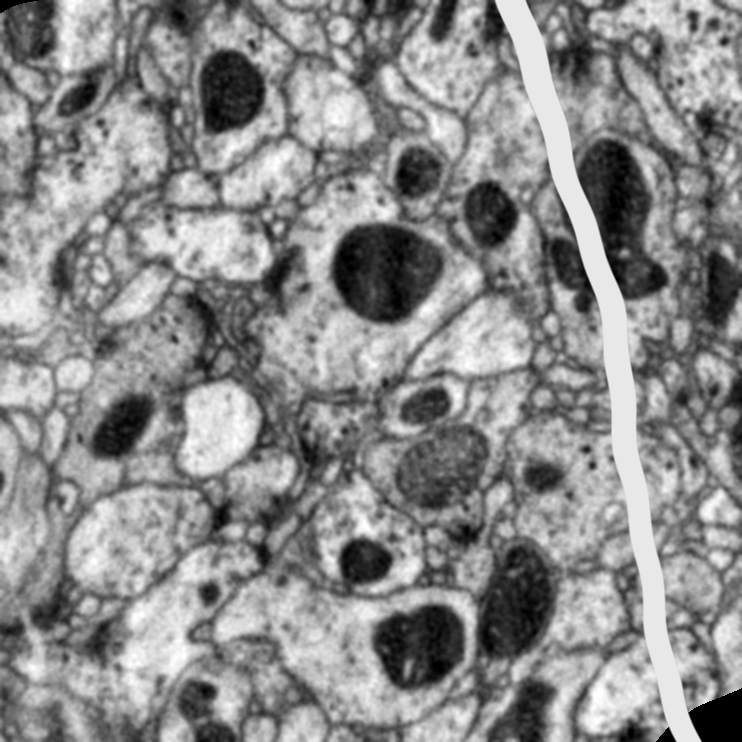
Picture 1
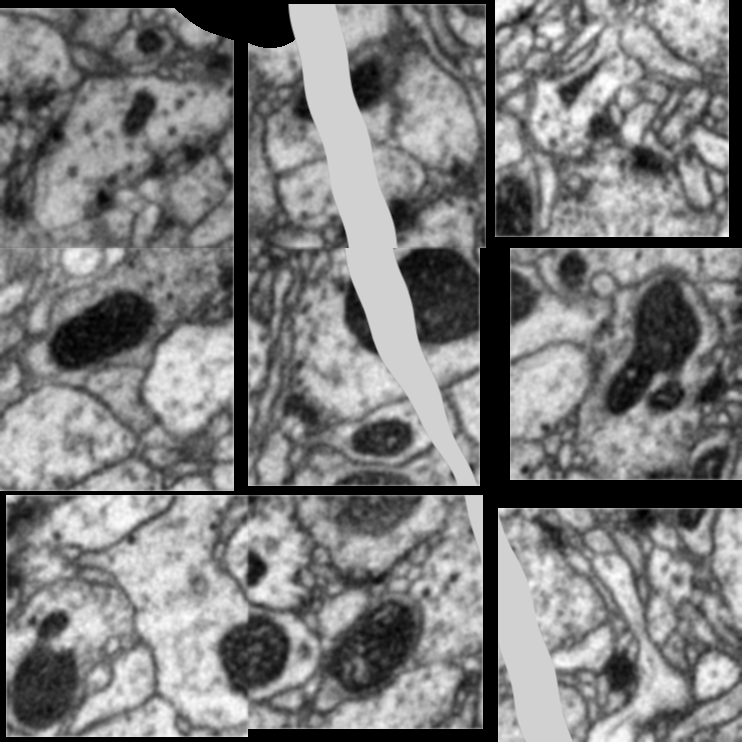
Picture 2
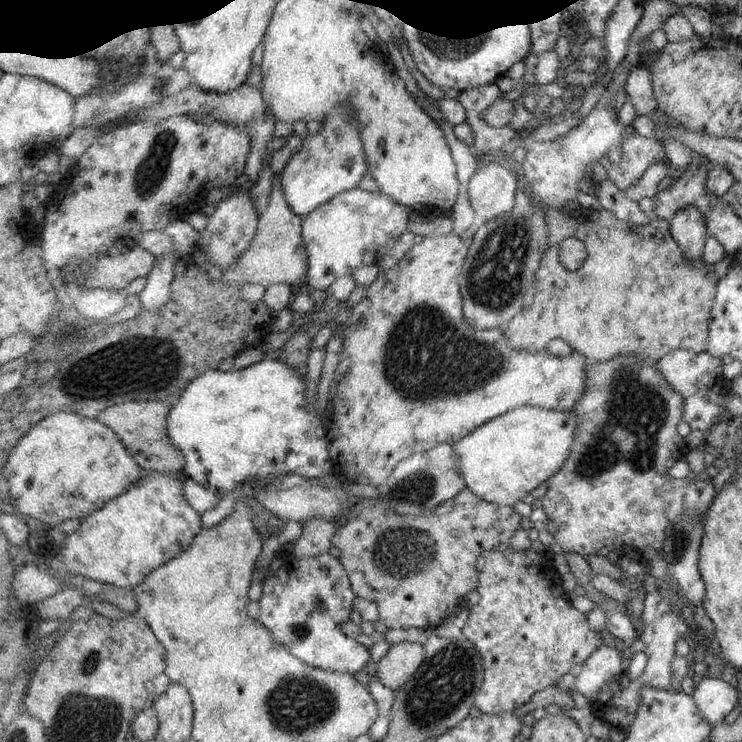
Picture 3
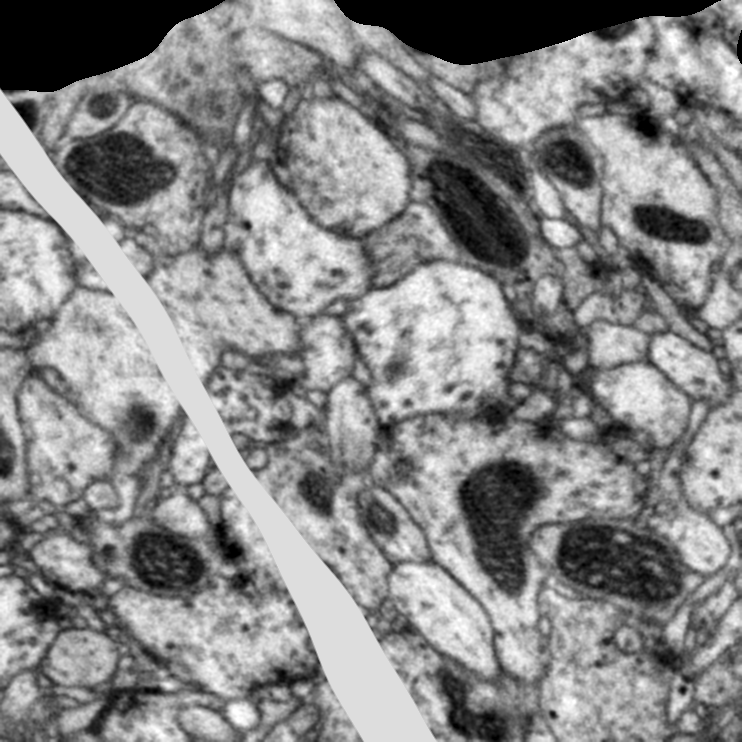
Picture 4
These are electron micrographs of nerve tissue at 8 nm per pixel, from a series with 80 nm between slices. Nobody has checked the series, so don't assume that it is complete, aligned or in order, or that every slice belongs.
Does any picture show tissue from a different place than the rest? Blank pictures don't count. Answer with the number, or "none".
none

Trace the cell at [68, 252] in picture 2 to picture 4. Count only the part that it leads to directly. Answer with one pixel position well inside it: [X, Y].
[546, 198]

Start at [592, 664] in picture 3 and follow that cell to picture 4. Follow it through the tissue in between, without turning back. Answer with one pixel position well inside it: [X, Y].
[204, 725]

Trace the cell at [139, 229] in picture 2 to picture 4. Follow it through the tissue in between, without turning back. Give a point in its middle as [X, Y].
[558, 235]

